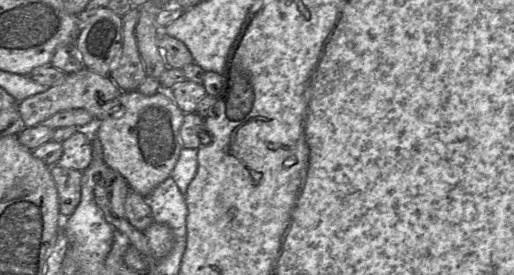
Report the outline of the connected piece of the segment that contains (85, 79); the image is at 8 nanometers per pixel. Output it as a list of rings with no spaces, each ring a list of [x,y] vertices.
[[[86,68],[67,74],[64,81],[58,85],[48,87],[46,91],[32,95],[17,104],[17,109],[25,127],[34,127],[57,112],[84,109],[100,122],[108,117],[121,116],[123,108],[119,97],[122,91],[109,76],[101,76]]]

